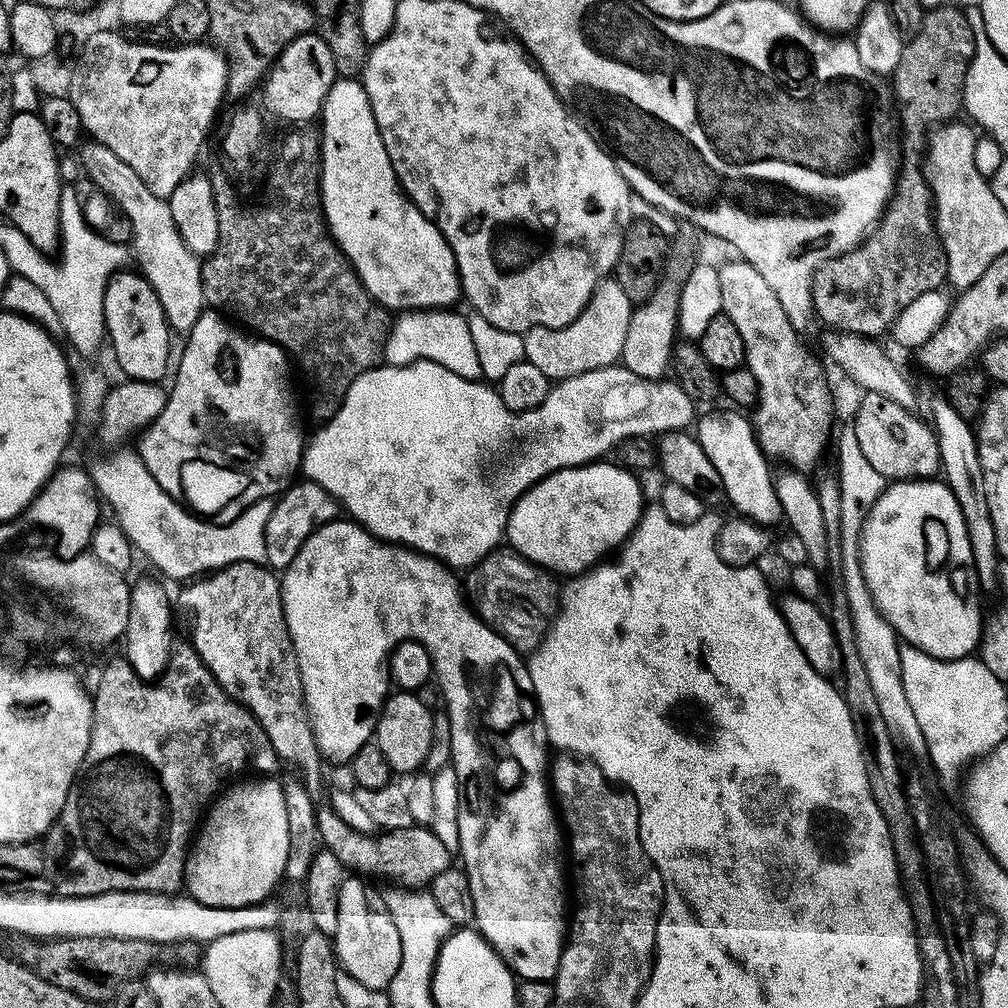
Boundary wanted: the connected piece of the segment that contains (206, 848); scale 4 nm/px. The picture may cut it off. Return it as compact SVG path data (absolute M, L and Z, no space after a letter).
M260 778L257 784L240 784L232 789L229 787L207 809L199 825L194 847L189 851L188 860L184 864L184 884L187 895L193 896L206 906L215 908L241 908L251 904L261 904L263 900L273 895L272 891L275 890L276 883L284 876L289 849L289 827L284 789L281 781L272 779L276 778Z

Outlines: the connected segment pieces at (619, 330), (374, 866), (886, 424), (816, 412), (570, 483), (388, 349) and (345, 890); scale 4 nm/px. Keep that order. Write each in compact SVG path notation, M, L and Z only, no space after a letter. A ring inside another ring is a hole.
M605 278L594 289L574 322L561 328L531 328L523 333L524 359L538 366L538 370L542 370L542 374L546 374L552 382L590 370L611 368L620 360L633 307L632 300L626 298L626 290L618 286L616 279Z
M331 806L321 807L317 811L316 822L323 847L333 852L344 863L345 869L365 877L381 876L405 890L420 890L431 885L432 880L438 878L438 874L442 874L442 870L446 870L454 860L453 853L442 846L438 834L434 834L428 826L394 829L376 836L352 828Z
M879 392L861 395L854 414L854 431L867 461L888 482L923 480L941 471L940 450L936 433L927 423L919 420L916 412L907 412L898 402L881 396Z
M731 258L732 260L728 260L725 262L725 264L721 263L719 265L720 273L718 274L718 283L720 285L720 289L722 290L722 312L723 315L726 315L730 318L730 322L734 322L734 327L737 328L738 334L742 334L742 342L744 343L744 364L752 371L754 374L754 378L758 382L758 394L756 395L756 402L754 405L754 411L751 413L750 419L752 421L752 429L756 431L756 441L760 444L760 449L764 451L764 455L771 458L773 461L776 460L785 460L787 467L789 469L795 469L797 472L801 473L811 473L811 468L815 466L816 463L819 462L820 459L824 456L824 447L828 444L828 435L833 435L834 432L834 426L832 430L832 392L830 389L828 389L828 380L826 377L824 377L824 372L822 369L819 368L818 365L816 365L816 360L814 357L812 357L812 352L810 349L807 348L806 345L803 344L801 333L797 332L796 327L792 325L790 322L790 318L786 314L786 310L782 310L782 302L778 302L778 294L774 294L774 290L770 290L770 285L766 283L766 278L762 278L762 274L758 274L758 270L754 270L754 266L750 266L750 262L746 262L745 260L739 259L739 258Z
M616 462L604 463L562 468L524 491L508 515L506 540L512 551L542 570L561 572L564 578L575 578L611 557L635 530L646 501L635 471Z
M413 310L403 313L400 320L388 329L384 340L383 359L389 365L413 364L415 360L429 360L438 366L446 366L446 370L454 370L467 380L480 380L478 354L470 339L468 321L456 310Z
M345 875L338 890L338 930L334 937L336 962L343 975L370 986L379 992L387 989L388 983L398 974L398 962L402 960L402 942L392 921L392 915L383 907L375 908L368 897L368 888L359 875Z

